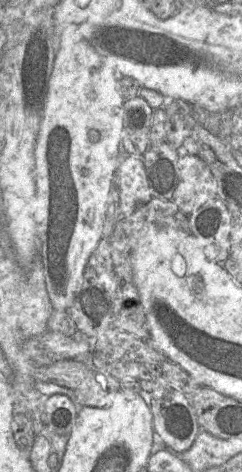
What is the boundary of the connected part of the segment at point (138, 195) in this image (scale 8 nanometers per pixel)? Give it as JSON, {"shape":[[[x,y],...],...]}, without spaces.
{"shape":[[[128,156],[118,168],[121,219],[152,199],[142,157]]]}

